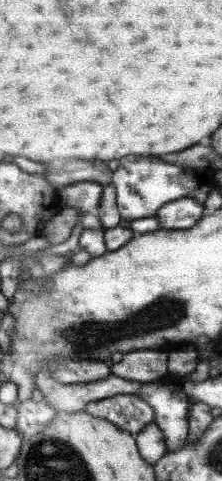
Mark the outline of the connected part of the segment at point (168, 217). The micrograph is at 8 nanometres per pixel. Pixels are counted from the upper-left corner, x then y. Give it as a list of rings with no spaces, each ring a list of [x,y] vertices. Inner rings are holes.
[[[186,197],[182,201],[172,201],[170,205],[166,205],[166,209],[158,209],[155,218],[161,228],[183,230],[193,227],[203,214],[204,207],[194,199]]]

